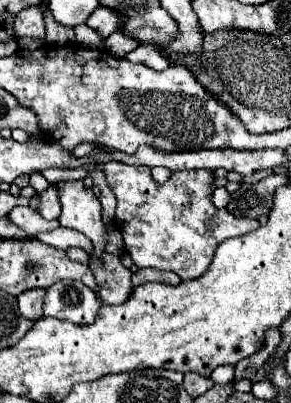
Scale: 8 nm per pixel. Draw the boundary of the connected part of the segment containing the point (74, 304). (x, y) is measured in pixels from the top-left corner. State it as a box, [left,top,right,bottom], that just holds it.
[43,280,101,324]

